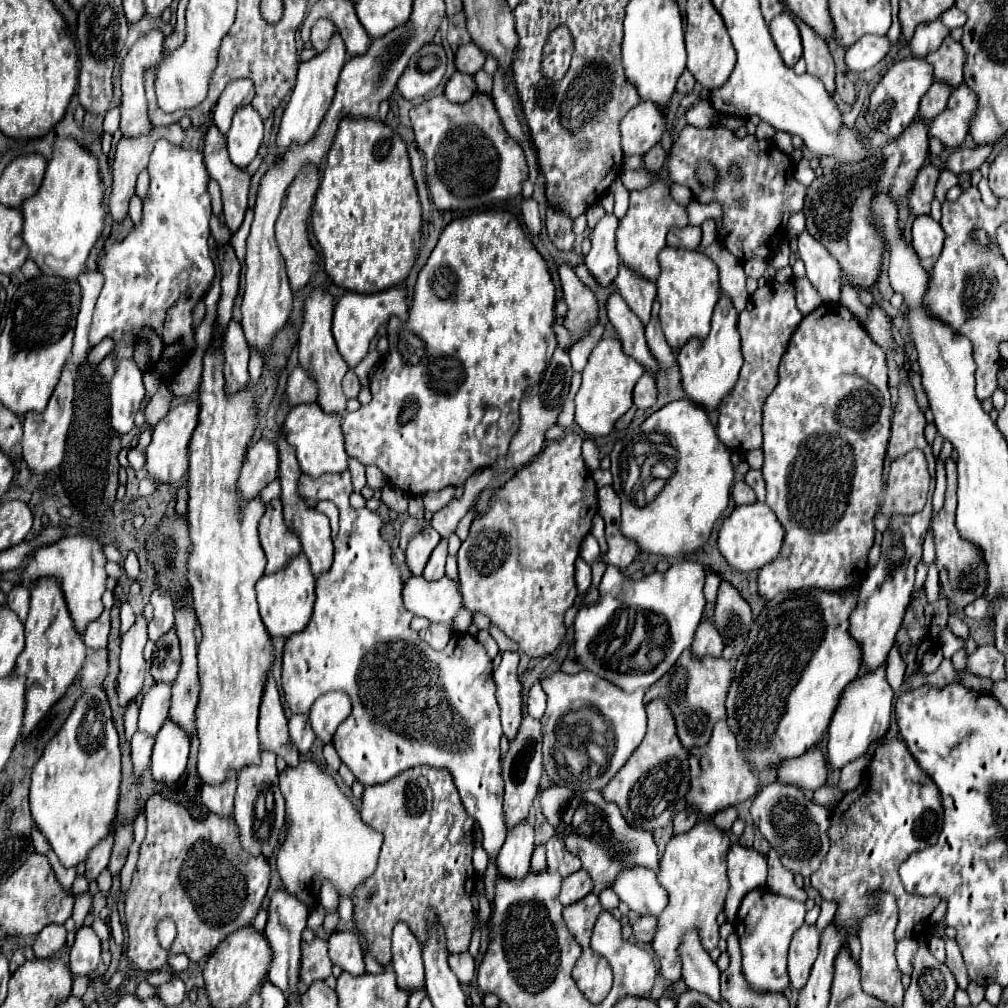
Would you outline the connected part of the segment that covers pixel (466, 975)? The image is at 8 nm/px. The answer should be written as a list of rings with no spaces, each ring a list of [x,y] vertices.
[[[469,952],[451,954],[449,956],[449,966],[451,966],[451,970],[453,970],[461,984],[469,984],[475,976],[475,960],[471,958]]]

